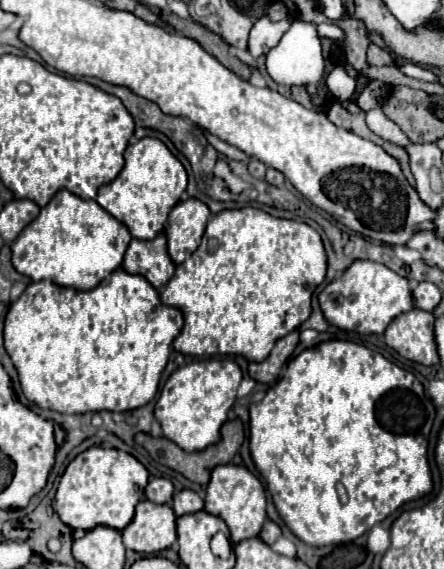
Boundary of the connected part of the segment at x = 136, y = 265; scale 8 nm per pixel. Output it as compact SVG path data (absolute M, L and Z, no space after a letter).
M164 233L156 235L150 241L132 239L124 255L122 267L130 275L144 275L144 279L148 279L148 283L152 283L152 287L156 289L162 289L176 269L168 255Z

